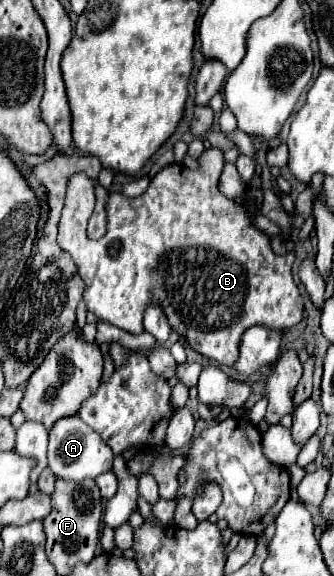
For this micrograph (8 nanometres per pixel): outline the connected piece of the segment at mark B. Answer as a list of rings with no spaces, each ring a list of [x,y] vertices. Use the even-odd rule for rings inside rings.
[[[207,149],[199,163],[201,167],[195,171],[185,169],[185,177],[181,165],[177,163],[163,167],[151,179],[147,191],[135,199],[111,193],[105,205],[107,233],[99,241],[91,241],[87,237],[87,219],[93,213],[95,203],[93,183],[83,173],[71,175],[71,181],[67,181],[69,197],[65,197],[57,241],[67,253],[71,253],[79,275],[85,281],[83,301],[87,311],[119,329],[141,333],[147,305],[159,305],[167,315],[171,329],[183,335],[191,349],[217,361],[221,367],[231,367],[239,357],[239,339],[249,327],[265,325],[289,331],[301,321],[303,299],[291,275],[295,255],[275,255],[269,237],[253,223],[255,211],[245,203],[227,199],[219,193],[219,153],[209,153]]]

